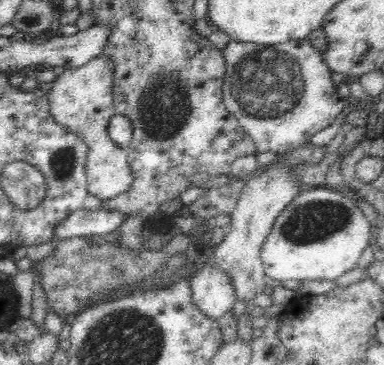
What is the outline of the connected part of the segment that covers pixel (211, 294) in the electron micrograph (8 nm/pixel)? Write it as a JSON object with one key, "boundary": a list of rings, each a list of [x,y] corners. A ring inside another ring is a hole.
{"boundary":[[[206,265],[189,281],[192,303],[213,323],[218,323],[236,303],[229,276],[217,268]]]}

